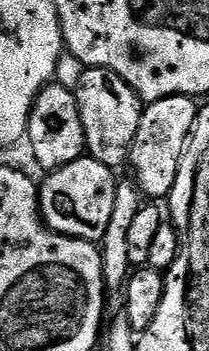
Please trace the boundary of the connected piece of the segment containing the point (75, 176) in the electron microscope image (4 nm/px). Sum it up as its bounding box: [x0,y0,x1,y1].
[39,156,119,243]

